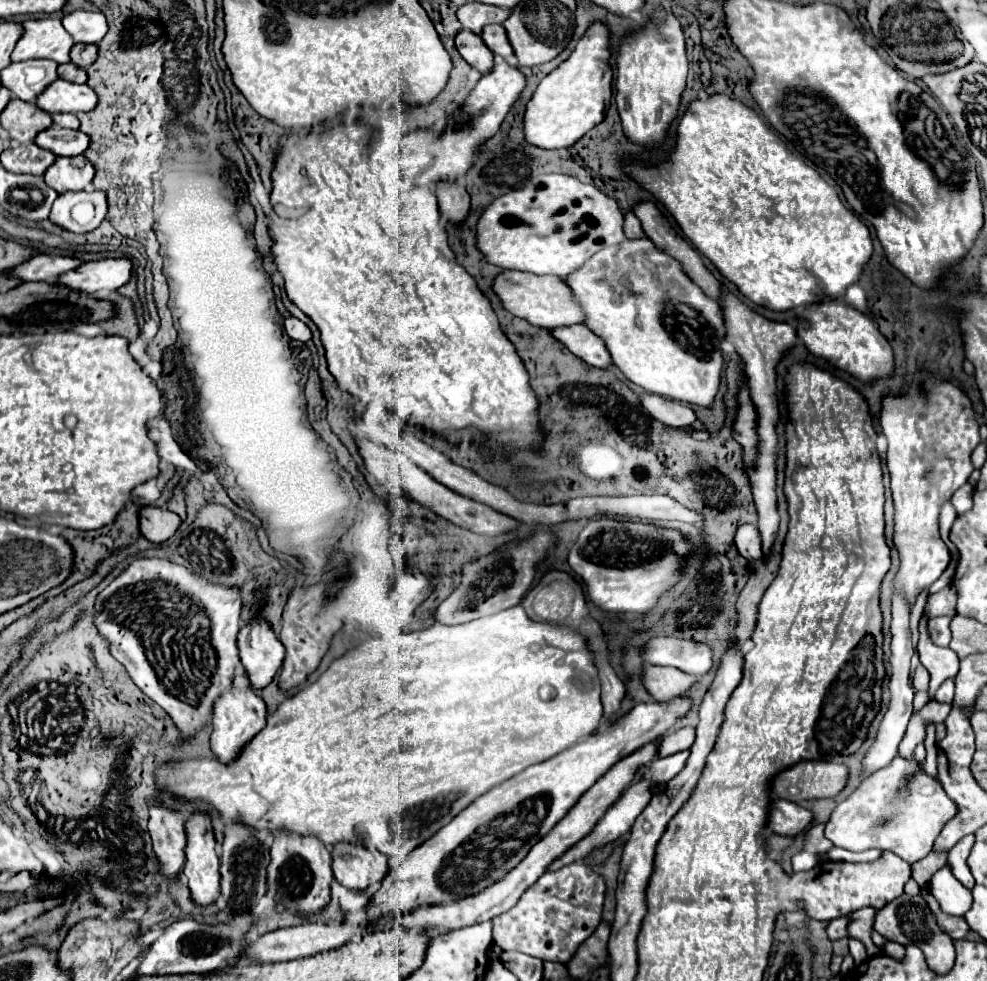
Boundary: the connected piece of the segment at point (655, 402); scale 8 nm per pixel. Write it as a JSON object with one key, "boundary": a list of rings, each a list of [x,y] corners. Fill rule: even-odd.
{"boundary":[[[639,394],[641,406],[659,422],[667,424],[667,426],[687,426],[693,424],[695,412],[689,406],[683,406],[675,400],[669,398],[661,398],[657,394]]]}

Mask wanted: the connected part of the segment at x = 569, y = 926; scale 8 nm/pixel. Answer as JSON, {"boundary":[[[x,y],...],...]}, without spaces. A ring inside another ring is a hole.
{"boundary":[[[573,862],[559,870],[547,870],[531,888],[523,892],[519,902],[501,916],[491,920],[493,924],[493,940],[503,950],[517,950],[541,960],[555,960],[555,962],[569,962],[569,958],[577,952],[577,948],[595,932],[601,922],[601,908],[605,896],[605,880],[595,874],[583,862]]]}

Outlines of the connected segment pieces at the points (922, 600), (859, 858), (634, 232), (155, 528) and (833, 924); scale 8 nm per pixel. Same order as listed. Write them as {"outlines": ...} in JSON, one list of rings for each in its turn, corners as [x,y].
{"outlines":[[[[921,592],[917,597],[915,606],[913,606],[910,614],[910,630],[912,633],[912,646],[917,651],[917,643],[919,639],[918,624],[922,616],[923,609],[927,600],[927,592]]],[[[835,846],[827,852],[827,859],[832,861],[873,862],[875,858],[881,858],[881,852],[865,850],[865,852],[853,853]]],[[[627,212],[625,216],[623,216],[623,230],[625,230],[625,236],[627,238],[643,238],[645,234],[643,234],[643,228],[641,228],[641,222],[635,218],[635,214],[633,212]]],[[[151,506],[139,512],[139,522],[141,522],[141,534],[153,544],[169,540],[181,526],[181,518],[177,514]]],[[[843,916],[843,918],[835,918],[829,922],[829,928],[827,928],[827,934],[831,940],[837,940],[837,938],[845,938],[849,936],[849,916]]]]}

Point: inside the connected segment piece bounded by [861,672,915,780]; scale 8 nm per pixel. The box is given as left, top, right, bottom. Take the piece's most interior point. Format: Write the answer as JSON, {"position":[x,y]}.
{"position":[884,749]}

